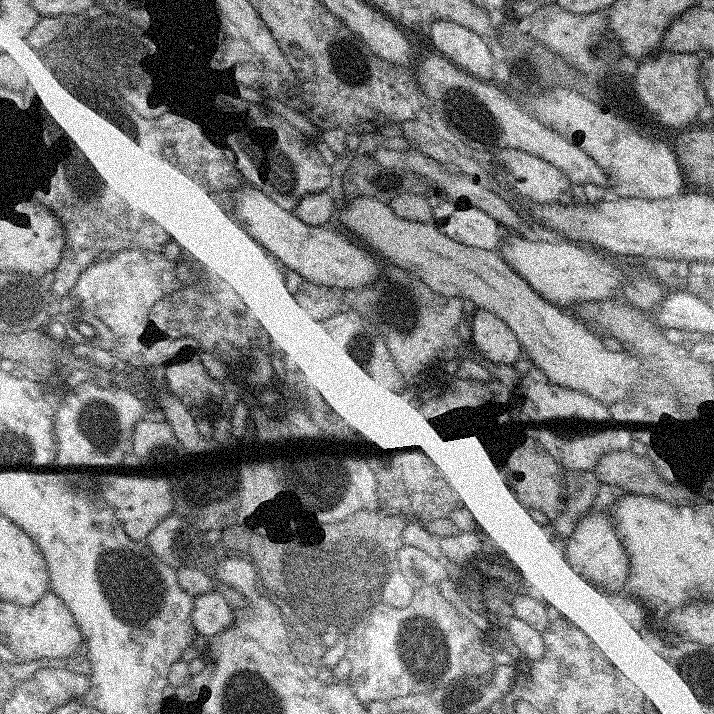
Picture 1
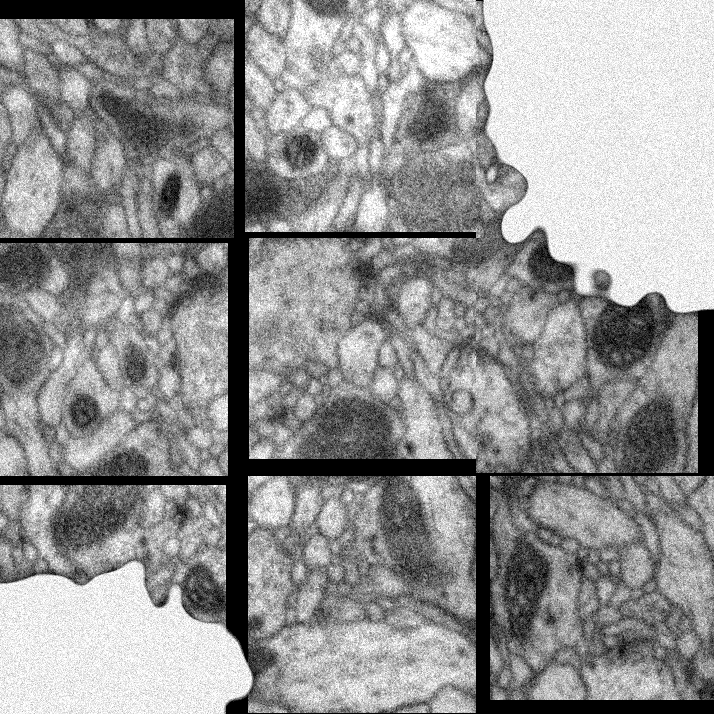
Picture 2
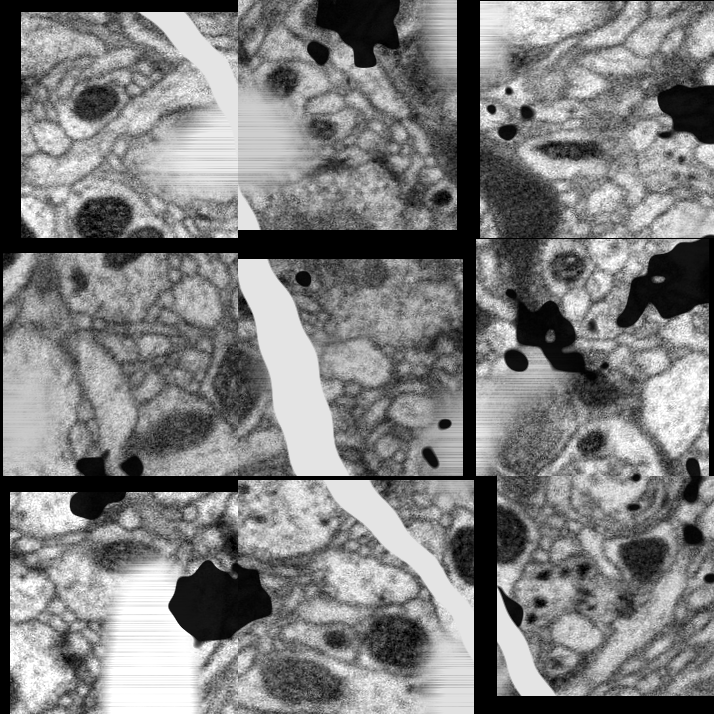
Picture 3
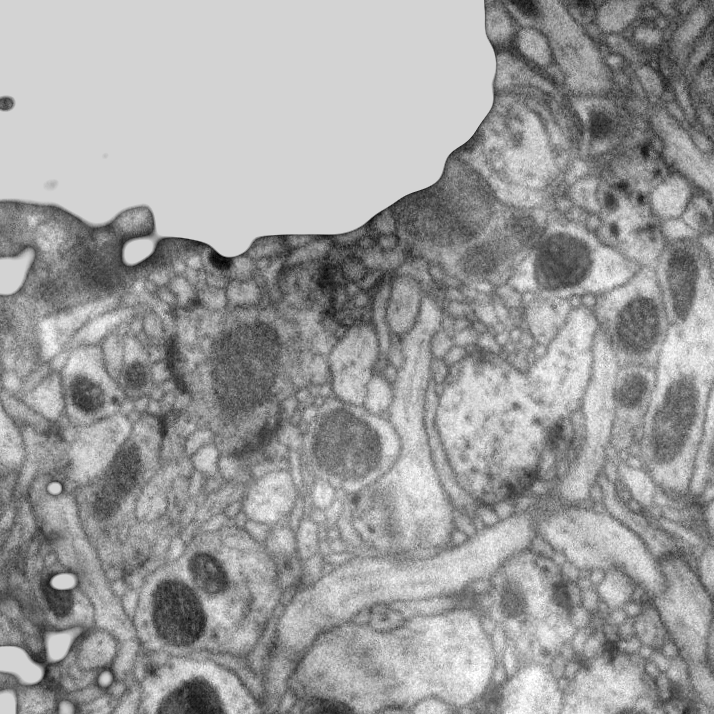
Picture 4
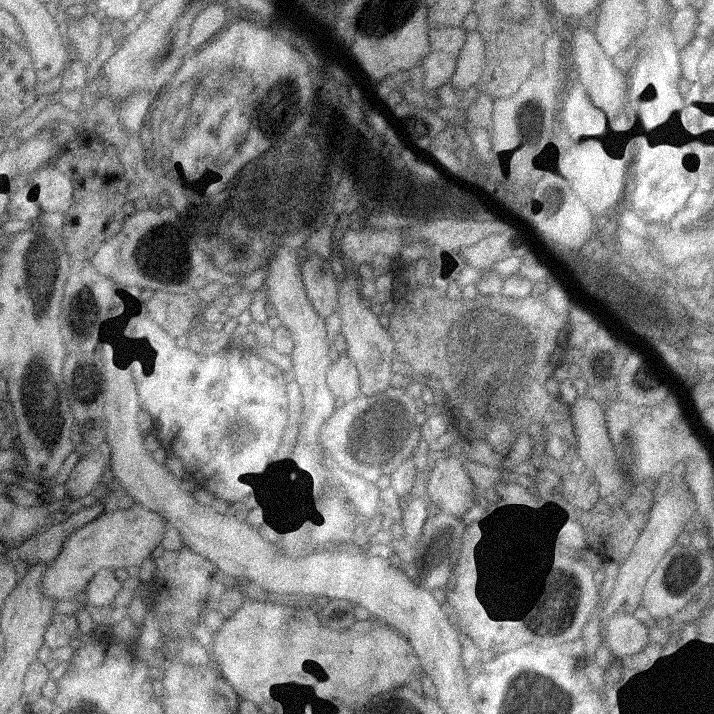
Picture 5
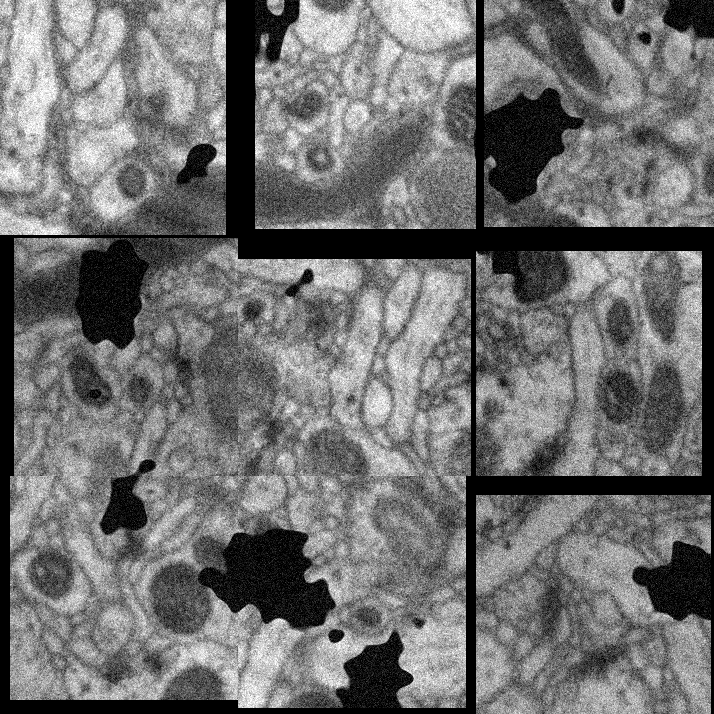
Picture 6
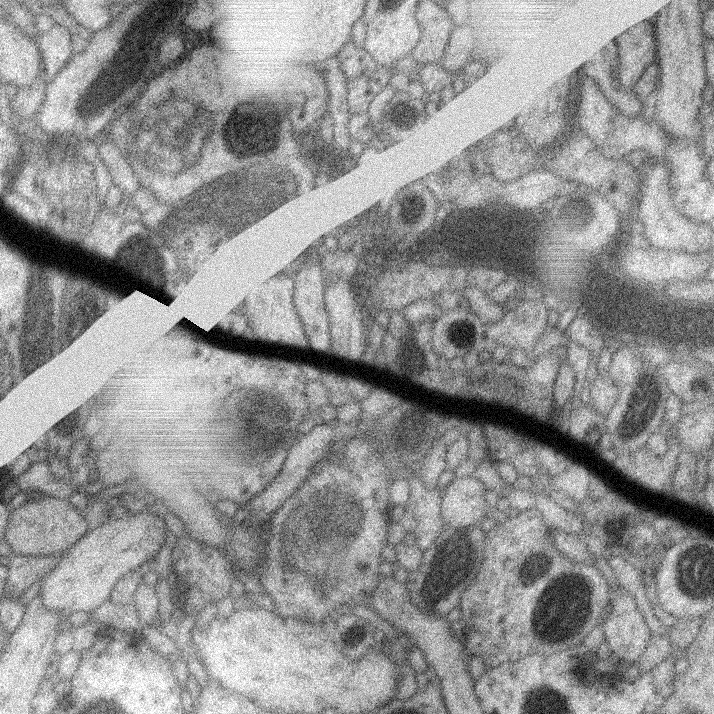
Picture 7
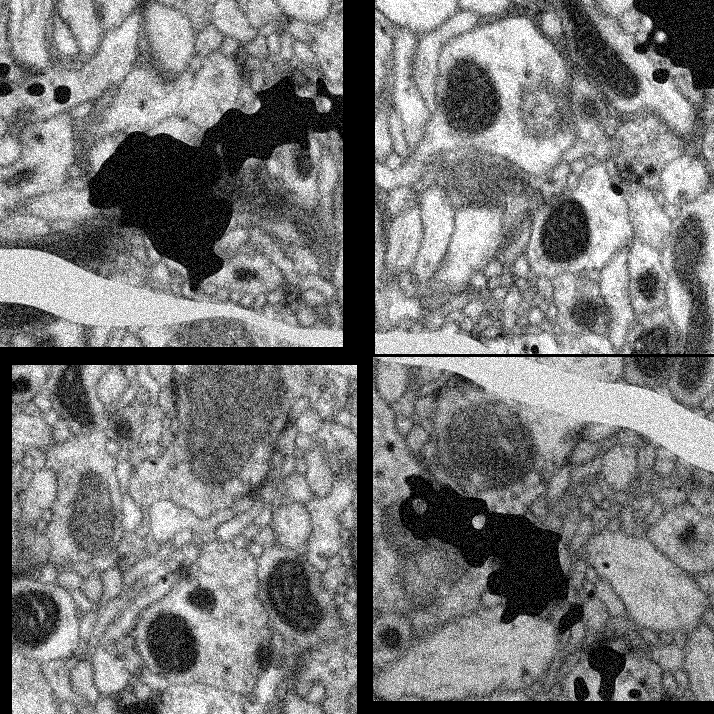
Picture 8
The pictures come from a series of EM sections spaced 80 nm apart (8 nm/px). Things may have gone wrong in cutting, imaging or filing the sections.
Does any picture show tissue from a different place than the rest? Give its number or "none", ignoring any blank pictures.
1

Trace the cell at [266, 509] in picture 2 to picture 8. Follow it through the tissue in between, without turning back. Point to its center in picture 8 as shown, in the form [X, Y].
[292, 526]

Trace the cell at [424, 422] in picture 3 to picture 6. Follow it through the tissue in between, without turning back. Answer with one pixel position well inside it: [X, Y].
[402, 299]

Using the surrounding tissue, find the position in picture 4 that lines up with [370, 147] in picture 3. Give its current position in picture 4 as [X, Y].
[164, 319]

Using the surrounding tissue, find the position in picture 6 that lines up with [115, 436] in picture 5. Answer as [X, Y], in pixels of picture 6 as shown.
[590, 453]

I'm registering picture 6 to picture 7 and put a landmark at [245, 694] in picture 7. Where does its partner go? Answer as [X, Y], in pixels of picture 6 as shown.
[484, 703]

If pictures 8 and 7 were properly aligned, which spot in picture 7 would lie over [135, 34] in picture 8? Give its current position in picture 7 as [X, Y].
[577, 87]

